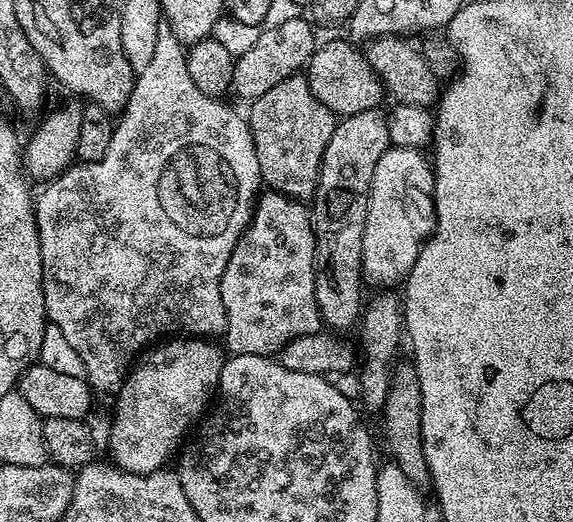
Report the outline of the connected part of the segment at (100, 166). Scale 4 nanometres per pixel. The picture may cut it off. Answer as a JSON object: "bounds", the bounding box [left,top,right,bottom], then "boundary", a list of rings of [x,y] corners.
{"bounds":[34,28,261,394],"boundary":[[[160,28],[157,47],[153,47],[153,60],[145,66],[145,71],[137,74],[127,105],[114,122],[115,130],[113,139],[109,139],[109,151],[105,151],[100,161],[79,161],[72,164],[71,168],[59,174],[55,180],[44,184],[43,194],[34,198],[35,222],[39,228],[43,260],[43,294],[47,319],[50,324],[61,327],[73,351],[81,355],[85,380],[96,394],[118,394],[136,354],[168,335],[215,339],[218,338],[218,333],[219,336],[226,334],[227,316],[221,303],[221,275],[225,271],[225,263],[229,263],[229,255],[233,255],[233,247],[239,242],[239,236],[247,230],[247,225],[255,214],[255,203],[261,192],[261,178],[248,118],[244,114],[242,117],[237,110],[230,109],[225,102],[226,100],[218,97],[205,95],[205,91],[197,91],[197,83],[189,79],[185,47],[170,29]]]}

